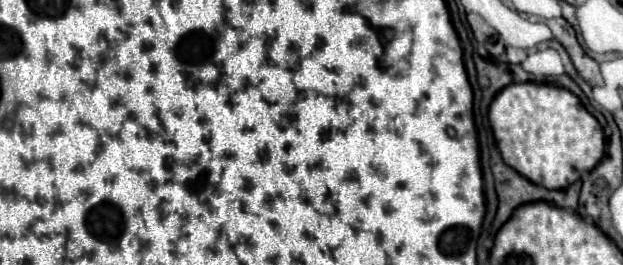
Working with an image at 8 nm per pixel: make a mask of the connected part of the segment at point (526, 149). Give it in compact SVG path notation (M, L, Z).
M510 83L496 95L488 111L504 163L536 185L564 189L582 173L596 167L604 155L604 133L600 123L582 107L580 99L548 83Z

